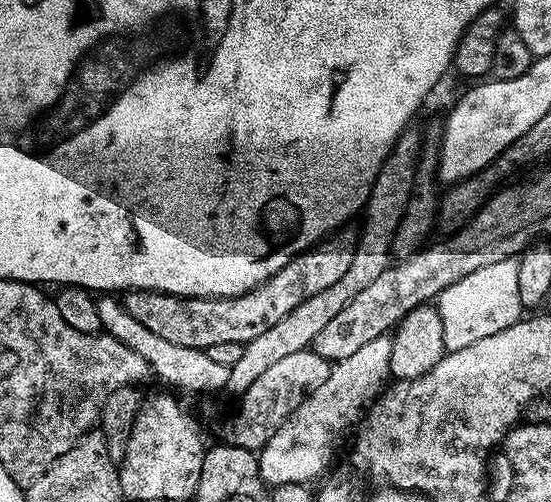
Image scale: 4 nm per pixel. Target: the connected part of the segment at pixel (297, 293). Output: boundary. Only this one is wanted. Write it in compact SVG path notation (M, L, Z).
M339 228L318 245L297 254L280 268L280 272L276 272L276 276L235 298L181 298L155 290L131 290L125 295L124 305L138 323L144 324L161 339L181 347L207 351L212 344L247 343L268 332L272 324L280 324L280 320L284 320L292 308L300 308L308 296L316 296L316 292L324 292L324 288L336 284L352 265L357 247L358 234L350 228Z

